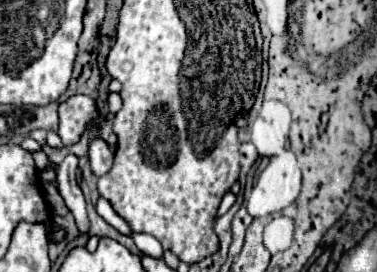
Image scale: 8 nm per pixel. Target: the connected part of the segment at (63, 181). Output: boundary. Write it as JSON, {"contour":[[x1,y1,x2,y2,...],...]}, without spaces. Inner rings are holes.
{"contour":[[68,154,68,156,64,158,64,162,60,164,58,174,56,174,56,186,58,186,60,196,62,196,64,202,66,202,68,210,74,214,78,230,88,236,90,222,88,222,88,212,86,212,84,194,82,194,80,186,76,184,76,168,78,168,78,156]]}

